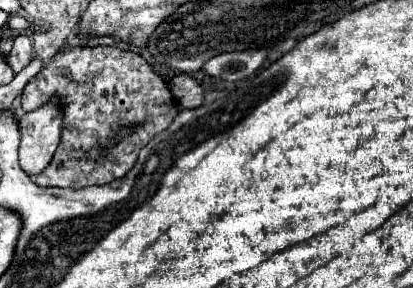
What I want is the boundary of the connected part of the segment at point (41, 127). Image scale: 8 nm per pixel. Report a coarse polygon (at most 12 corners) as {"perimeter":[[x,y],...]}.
{"perimeter":[[56,100],[20,118],[20,166],[40,174],[60,142]]}

